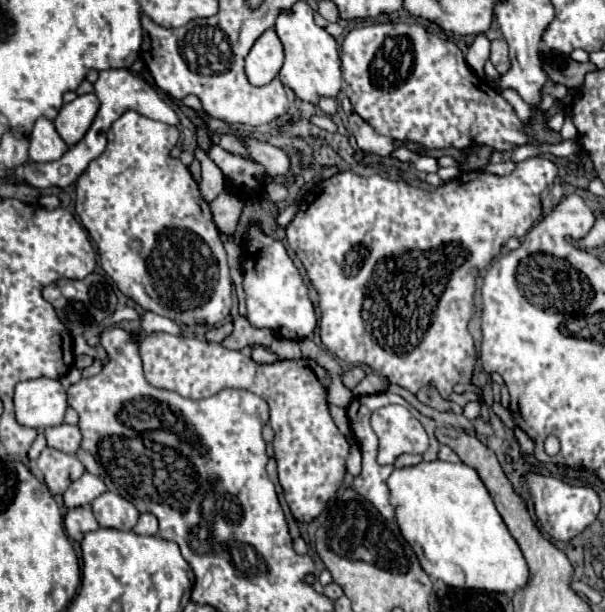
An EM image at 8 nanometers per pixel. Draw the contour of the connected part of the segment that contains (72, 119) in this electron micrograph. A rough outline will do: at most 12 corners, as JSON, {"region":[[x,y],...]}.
{"region":[[93,93],[63,105],[55,129],[69,147],[85,137],[97,111]]}

